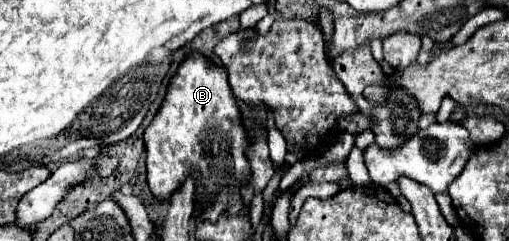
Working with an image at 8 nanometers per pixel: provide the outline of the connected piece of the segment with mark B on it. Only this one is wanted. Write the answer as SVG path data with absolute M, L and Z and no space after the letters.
M198 51L186 55L166 89L156 117L144 131L144 143L148 185L156 197L168 199L192 175L198 181L196 197L202 195L204 201L212 201L206 219L216 221L222 211L240 213L242 197L238 185L250 173L244 157L246 133L240 125L240 111L232 99L228 73L222 65L212 63Z

